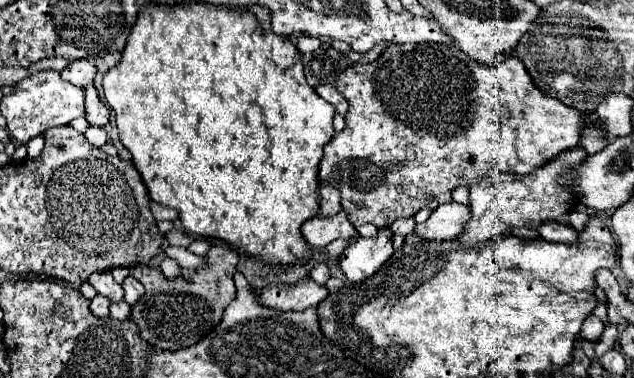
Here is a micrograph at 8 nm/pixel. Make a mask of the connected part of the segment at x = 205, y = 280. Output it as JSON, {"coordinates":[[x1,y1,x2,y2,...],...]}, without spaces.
{"coordinates":[[213,245,205,255,205,267,181,269,175,279,167,279,159,267,137,263,129,273,145,287,145,295,131,307,131,321,139,327,141,337,163,351,177,351,197,343,219,321,225,307,235,297,233,273,239,255,227,245]]}

